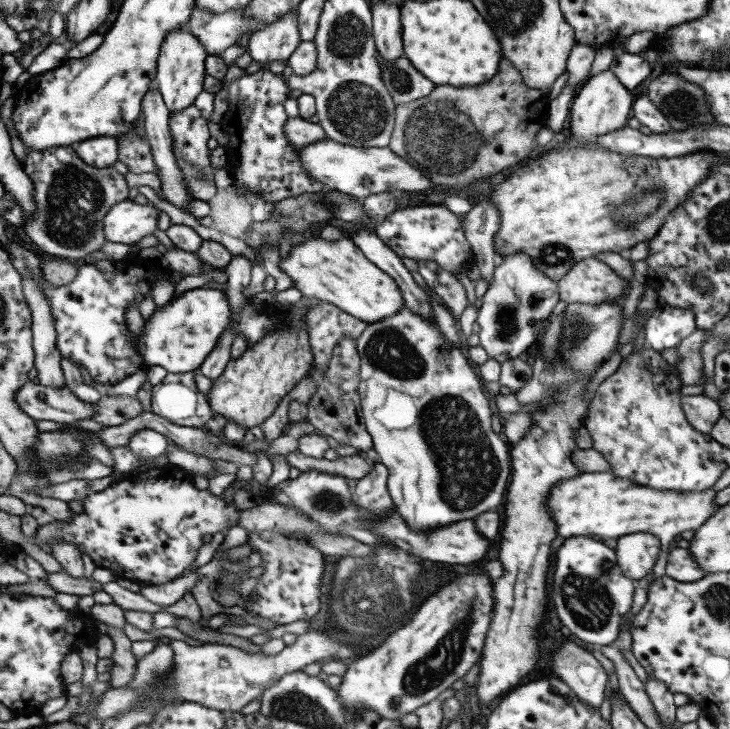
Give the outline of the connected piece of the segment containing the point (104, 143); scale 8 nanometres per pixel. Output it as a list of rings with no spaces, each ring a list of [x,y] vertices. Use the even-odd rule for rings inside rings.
[[[102,136],[76,143],[74,149],[88,165],[106,168],[118,160],[118,146],[116,138]]]

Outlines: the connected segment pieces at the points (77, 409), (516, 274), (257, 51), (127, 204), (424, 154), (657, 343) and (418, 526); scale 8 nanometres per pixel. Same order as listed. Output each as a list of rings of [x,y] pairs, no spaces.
[[[30,380],[18,388],[16,403],[36,420],[69,425],[78,420],[92,420],[96,412],[96,403],[80,400],[67,385],[52,387]]]
[[[516,251],[498,260],[493,273],[494,279],[478,306],[476,323],[480,326],[479,345],[486,350],[490,359],[500,364],[519,357],[538,341],[547,320],[558,304],[558,282],[543,274],[532,262],[532,257]]]
[[[297,8],[272,25],[254,33],[248,41],[247,52],[261,69],[269,62],[287,60],[301,43],[297,28]]]
[[[129,198],[111,206],[101,224],[106,240],[135,246],[144,236],[154,234],[158,216],[160,209],[152,203],[138,204]]]
[[[504,57],[500,66],[498,66],[498,72],[494,74],[494,78],[490,78],[490,82],[486,81],[484,84],[478,84],[478,86],[470,86],[470,88],[454,88],[454,86],[436,86],[432,93],[426,95],[425,97],[412,100],[406,103],[398,103],[394,109],[395,124],[392,134],[392,139],[388,148],[392,149],[394,154],[402,156],[406,162],[410,162],[410,166],[414,166],[416,170],[420,170],[424,176],[428,176],[435,186],[445,185],[445,186],[456,186],[456,188],[466,188],[470,184],[480,184],[482,180],[490,178],[498,174],[498,172],[507,172],[509,169],[519,166],[521,163],[525,162],[527,159],[533,157],[537,152],[538,146],[536,146],[535,137],[538,130],[547,127],[548,120],[550,118],[549,114],[549,104],[550,104],[550,90],[547,92],[541,92],[540,90],[528,88],[524,84],[521,75],[518,70]]]
[[[661,303],[645,321],[646,347],[662,352],[675,347],[696,328],[696,315],[692,309]]]
[[[404,304],[398,313],[368,324],[366,330],[356,339],[357,351],[361,360],[358,394],[361,400],[363,421],[366,430],[372,437],[373,448],[378,453],[379,462],[386,466],[389,472],[387,488],[395,505],[394,510],[400,514],[400,517],[408,524],[408,529],[414,533],[430,533],[435,529],[442,529],[442,526],[474,520],[480,514],[495,511],[498,505],[506,501],[512,475],[508,446],[499,435],[492,431],[492,408],[490,408],[486,394],[482,392],[483,385],[480,384],[480,377],[468,363],[468,358],[465,358],[454,344],[446,345],[440,332],[437,324],[434,325],[432,321],[414,313],[408,309],[408,305]]]

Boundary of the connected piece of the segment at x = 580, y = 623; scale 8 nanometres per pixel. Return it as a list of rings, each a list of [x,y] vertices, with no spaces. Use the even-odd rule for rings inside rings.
[[[589,537],[568,538],[554,554],[556,557],[549,598],[561,623],[570,630],[572,638],[588,647],[612,644],[618,638],[621,619],[633,604],[636,582],[626,578],[618,566],[615,550]]]

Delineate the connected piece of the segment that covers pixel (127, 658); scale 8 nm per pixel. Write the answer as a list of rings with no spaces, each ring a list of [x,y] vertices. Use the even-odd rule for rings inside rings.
[[[115,628],[111,632],[114,638],[114,654],[110,656],[113,666],[110,667],[110,686],[124,687],[136,674],[136,656],[132,654],[132,641],[126,637],[124,629]]]

